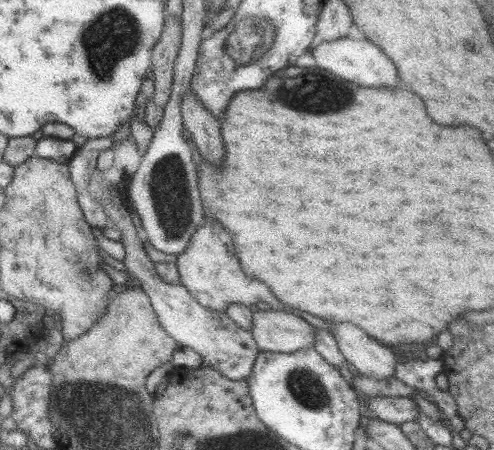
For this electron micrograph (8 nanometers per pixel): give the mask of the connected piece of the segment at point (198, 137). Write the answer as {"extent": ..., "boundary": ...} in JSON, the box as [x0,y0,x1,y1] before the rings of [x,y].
{"extent":[181,92,224,166],"boundary":[[[191,92],[182,99],[181,113],[183,126],[192,135],[196,150],[202,158],[214,166],[218,166],[224,158],[224,140],[220,134],[220,120],[208,113],[198,97]]]}

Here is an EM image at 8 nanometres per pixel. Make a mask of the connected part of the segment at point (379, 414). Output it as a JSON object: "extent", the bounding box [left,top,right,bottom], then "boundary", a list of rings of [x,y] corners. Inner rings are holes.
{"extent":[367,397,420,425],"boundary":[[[370,397],[367,404],[376,418],[397,425],[410,420],[417,422],[417,414],[420,412],[417,404],[409,397]]]}

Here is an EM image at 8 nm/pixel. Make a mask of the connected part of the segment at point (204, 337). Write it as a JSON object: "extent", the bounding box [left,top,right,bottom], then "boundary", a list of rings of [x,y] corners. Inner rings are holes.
{"extent":[96,180,261,380],"boundary":[[[103,180],[100,186],[100,200],[96,200],[104,207],[111,225],[118,228],[122,234],[121,242],[125,248],[125,259],[122,262],[128,273],[136,278],[135,283],[146,291],[159,323],[180,346],[194,349],[203,358],[204,364],[210,365],[222,376],[230,380],[245,379],[251,373],[256,357],[261,351],[251,331],[238,326],[226,311],[213,311],[202,306],[181,283],[173,286],[164,282],[136,233],[129,208],[120,200],[119,195],[116,195],[116,184]]]}

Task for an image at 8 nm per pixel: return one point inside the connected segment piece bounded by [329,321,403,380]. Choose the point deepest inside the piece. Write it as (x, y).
(369, 356)

